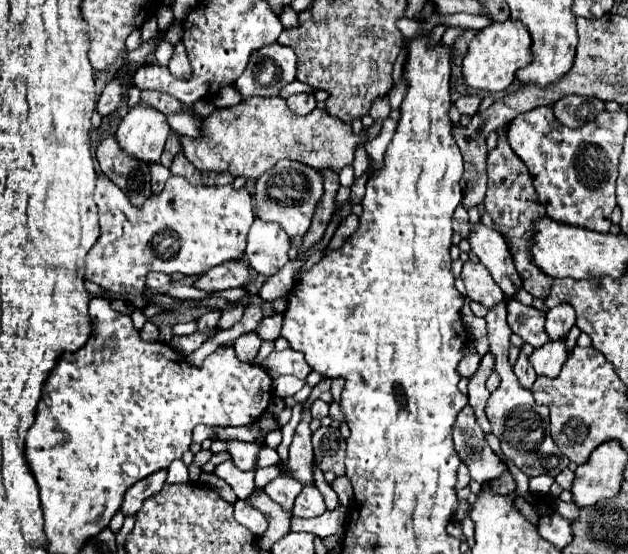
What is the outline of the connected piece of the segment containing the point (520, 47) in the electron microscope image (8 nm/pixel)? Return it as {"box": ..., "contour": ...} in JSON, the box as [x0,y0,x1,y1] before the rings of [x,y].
{"box":[462,21,534,91],"contour":[[[504,21],[504,23],[492,23],[484,29],[480,29],[474,39],[470,41],[468,53],[462,63],[462,75],[466,83],[474,89],[482,91],[504,91],[512,81],[520,67],[528,65],[534,59],[532,55],[532,39],[522,21]]]}

